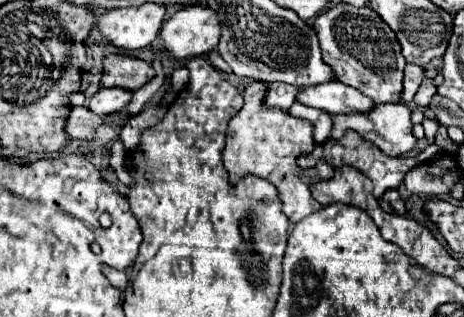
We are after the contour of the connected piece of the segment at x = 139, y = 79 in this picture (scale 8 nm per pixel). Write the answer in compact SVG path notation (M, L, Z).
M110 53L104 59L104 71L102 71L102 83L104 87L124 87L130 91L140 89L144 83L148 83L156 71L152 69L150 63L120 55L120 53Z

